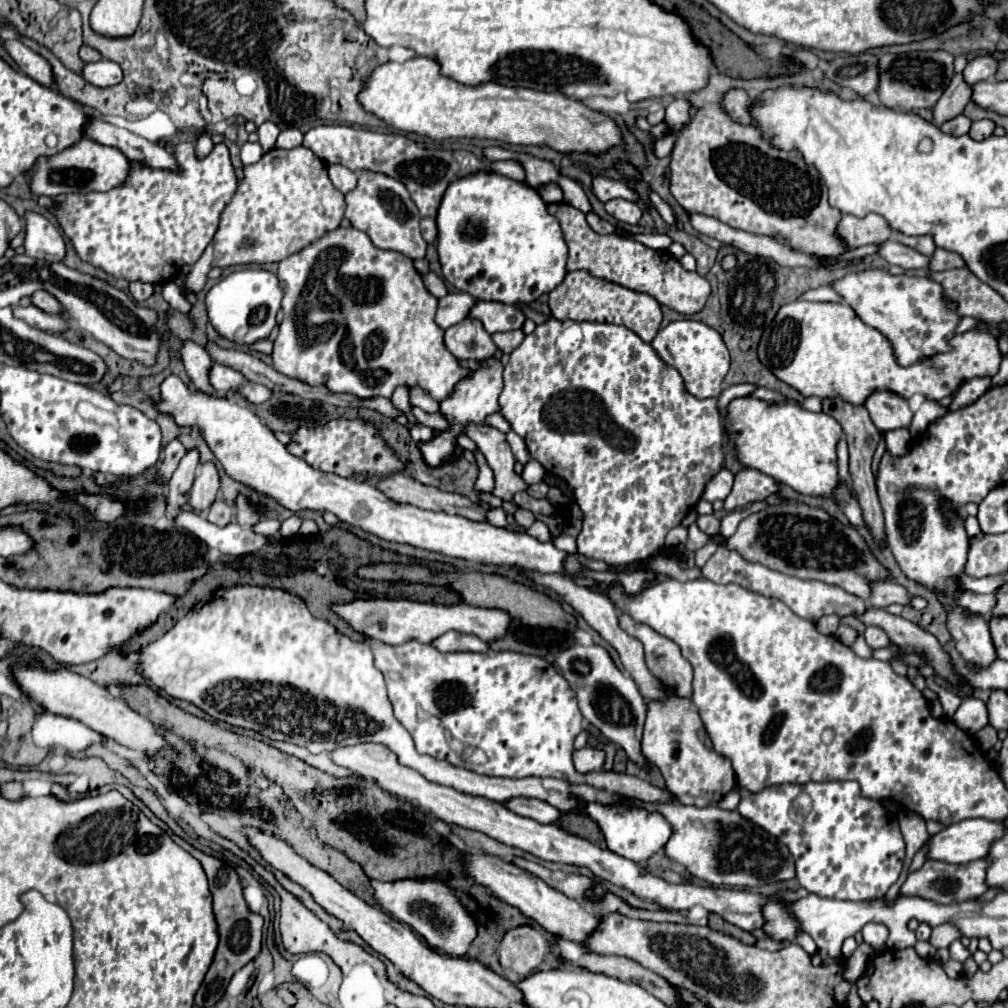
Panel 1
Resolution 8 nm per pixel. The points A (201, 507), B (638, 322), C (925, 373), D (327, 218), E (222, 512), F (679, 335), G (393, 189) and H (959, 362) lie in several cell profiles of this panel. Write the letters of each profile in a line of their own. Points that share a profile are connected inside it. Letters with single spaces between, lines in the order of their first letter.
A
B
C H
D
E
F
G

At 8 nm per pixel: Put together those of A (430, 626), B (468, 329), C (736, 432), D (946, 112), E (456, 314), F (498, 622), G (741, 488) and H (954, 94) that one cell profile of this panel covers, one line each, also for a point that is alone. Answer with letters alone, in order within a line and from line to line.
A F
B
C
D H
E
G

